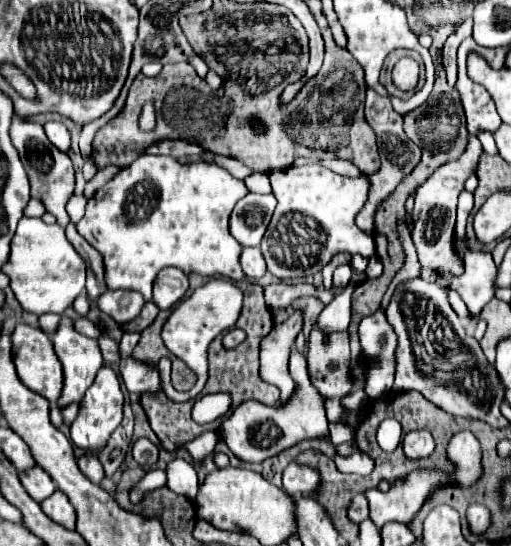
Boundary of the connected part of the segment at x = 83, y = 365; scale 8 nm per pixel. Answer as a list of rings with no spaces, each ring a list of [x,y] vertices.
[[[61,316],[59,330],[55,330],[55,336],[51,336],[51,342],[55,346],[55,352],[61,360],[61,364],[63,364],[63,374],[65,374],[65,386],[63,386],[63,394],[59,398],[59,406],[79,402],[83,398],[85,390],[93,384],[97,370],[103,366],[103,356],[101,356],[101,350],[99,350],[99,342],[79,334],[73,328],[73,320],[67,318],[67,316]]]

